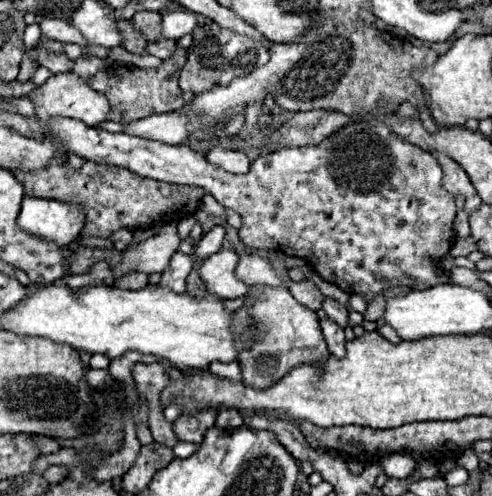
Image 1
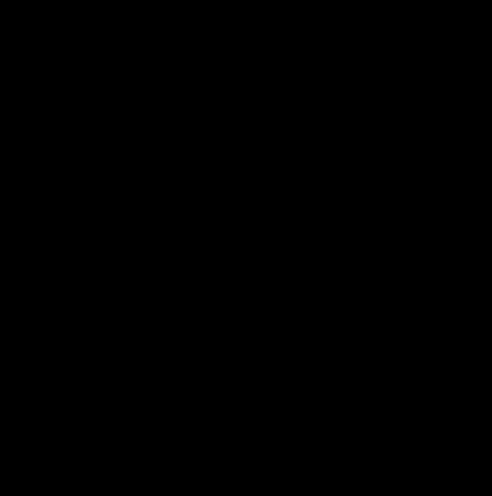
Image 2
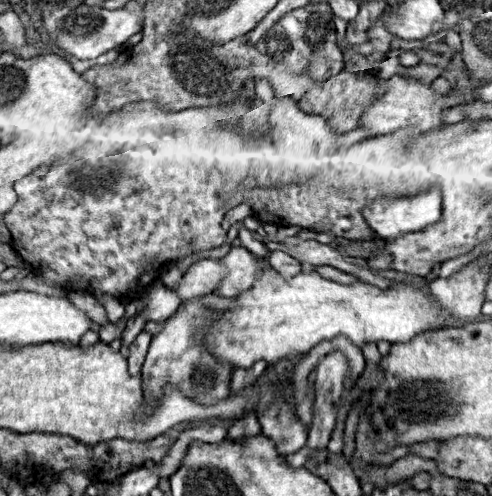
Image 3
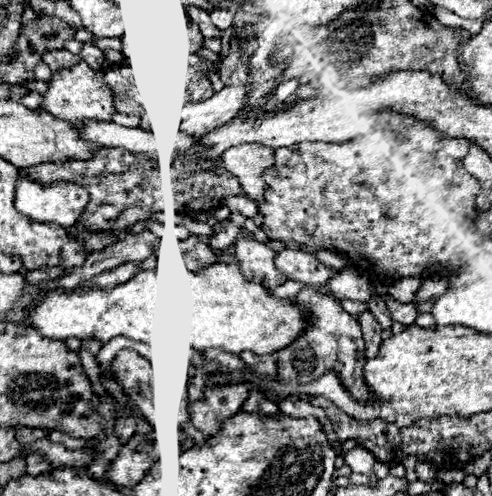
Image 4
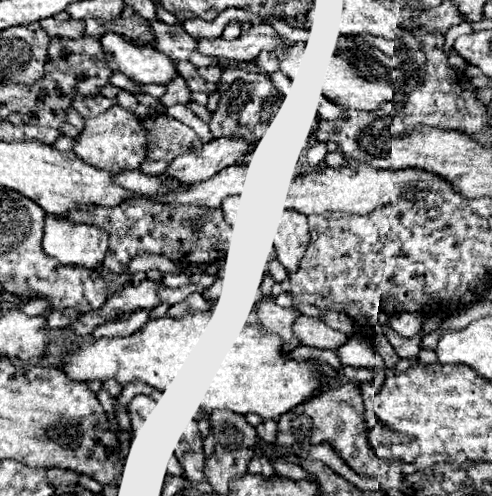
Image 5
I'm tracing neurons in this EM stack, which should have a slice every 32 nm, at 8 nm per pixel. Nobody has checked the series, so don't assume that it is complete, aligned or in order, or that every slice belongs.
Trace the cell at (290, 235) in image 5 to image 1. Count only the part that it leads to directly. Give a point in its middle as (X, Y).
(234, 161)

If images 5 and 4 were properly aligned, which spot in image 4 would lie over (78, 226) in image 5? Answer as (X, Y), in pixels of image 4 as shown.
(51, 181)

